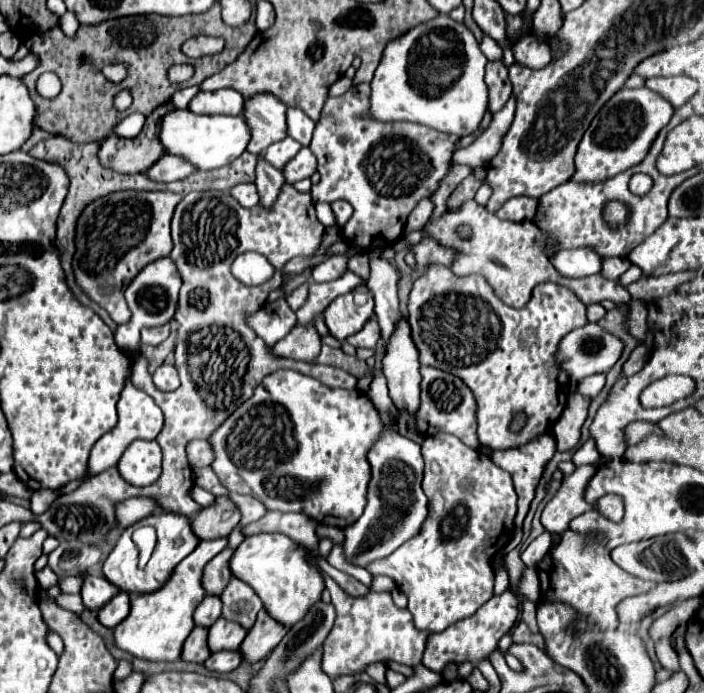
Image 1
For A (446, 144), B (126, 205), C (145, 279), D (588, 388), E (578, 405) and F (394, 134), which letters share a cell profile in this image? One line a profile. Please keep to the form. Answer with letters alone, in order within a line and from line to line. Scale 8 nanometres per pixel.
A F
B
C
D
E

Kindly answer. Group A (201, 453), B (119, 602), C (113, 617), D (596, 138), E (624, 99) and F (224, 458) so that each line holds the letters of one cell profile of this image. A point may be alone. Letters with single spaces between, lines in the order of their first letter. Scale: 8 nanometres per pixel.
A
B C
D E
F

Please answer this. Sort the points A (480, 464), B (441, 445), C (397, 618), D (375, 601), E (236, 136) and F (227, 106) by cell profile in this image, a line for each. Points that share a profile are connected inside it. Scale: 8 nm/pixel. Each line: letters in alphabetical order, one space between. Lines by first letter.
A B
C D
E
F

